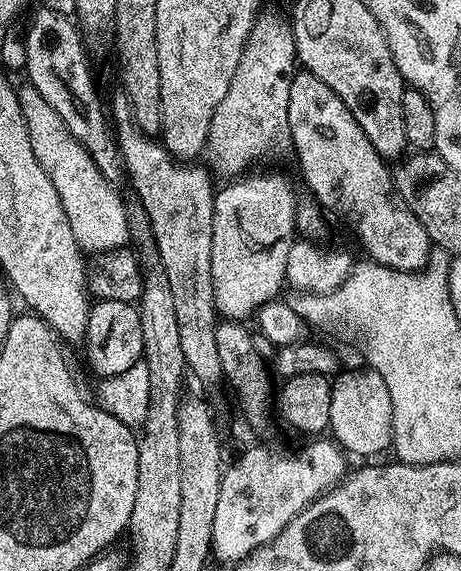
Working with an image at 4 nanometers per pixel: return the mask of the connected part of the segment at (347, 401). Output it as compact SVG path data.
M369 367L344 369L333 378L329 399L329 432L349 454L376 455L393 444L392 399L380 373Z

